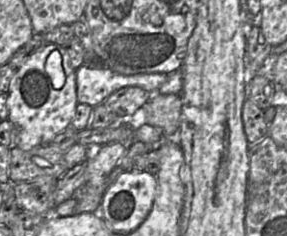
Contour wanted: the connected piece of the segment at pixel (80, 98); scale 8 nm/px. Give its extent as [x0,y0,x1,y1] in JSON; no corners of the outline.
[75,64,167,107]

